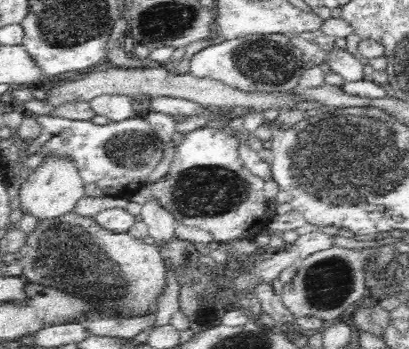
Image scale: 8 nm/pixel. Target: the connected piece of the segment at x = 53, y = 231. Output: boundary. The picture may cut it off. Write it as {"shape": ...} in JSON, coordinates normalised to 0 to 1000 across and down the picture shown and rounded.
{"shape":[[[181,607],[152,616],[152,625],[93,636],[88,653],[66,670],[66,691],[46,722],[59,731],[59,774],[51,791],[64,808],[130,822],[181,851],[227,857],[232,888],[259,911],[379,908],[386,857],[411,817],[411,768],[377,699],[359,702],[313,668],[274,670],[230,639],[225,622],[203,622]]]}

